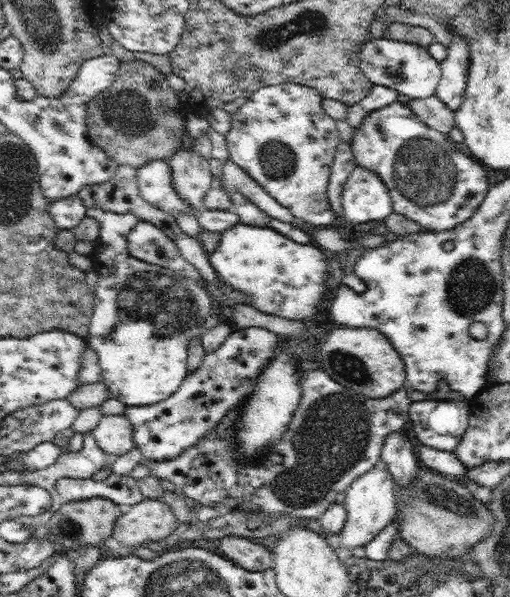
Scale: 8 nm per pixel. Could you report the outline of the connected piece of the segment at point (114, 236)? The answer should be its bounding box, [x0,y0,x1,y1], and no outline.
[84,206,214,406]

